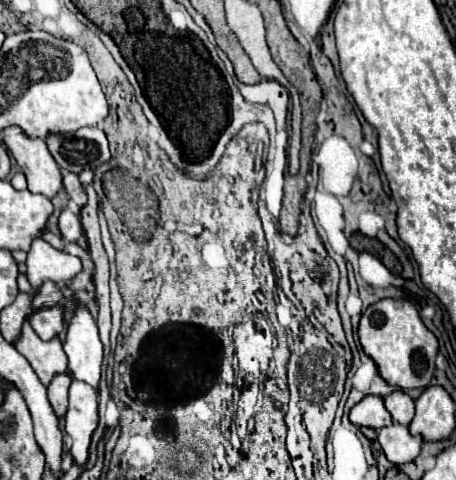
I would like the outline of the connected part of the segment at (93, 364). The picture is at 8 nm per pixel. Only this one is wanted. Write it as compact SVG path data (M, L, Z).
M78 306L66 330L64 352L74 380L82 380L98 388L102 368L102 342L98 338L96 322L84 306Z

